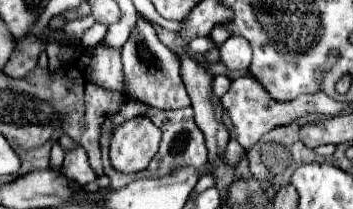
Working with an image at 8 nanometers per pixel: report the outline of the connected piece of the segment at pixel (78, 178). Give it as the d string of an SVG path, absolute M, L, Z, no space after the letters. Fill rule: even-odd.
M77 147L75 151L71 151L71 153L65 155L61 173L67 179L71 179L71 181L75 181L79 185L89 185L89 183L93 183L97 179L95 171L91 169L91 165L87 161L87 153L83 153L81 147Z

